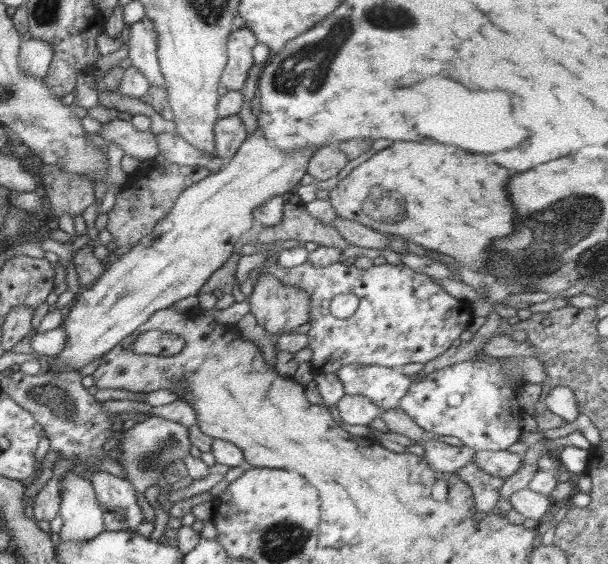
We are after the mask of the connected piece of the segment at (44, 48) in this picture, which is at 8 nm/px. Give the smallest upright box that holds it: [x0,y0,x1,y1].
[18,38,53,78]

